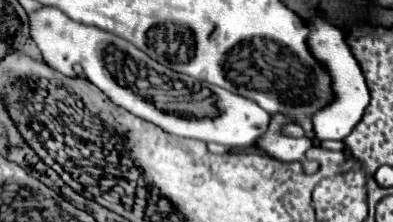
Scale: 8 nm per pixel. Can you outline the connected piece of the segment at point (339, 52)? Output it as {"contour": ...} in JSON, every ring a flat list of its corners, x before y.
{"contour":[[314,18,308,26,312,26,308,38,312,54,332,72,332,90,336,92,336,100,328,108,324,108,324,112,316,112,314,132,318,140,344,140,344,136,354,130,354,126,362,120,364,110,368,108,370,92,366,86,366,78,344,40,344,34,336,26,328,24,324,18]]}

